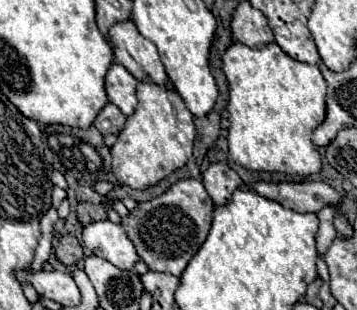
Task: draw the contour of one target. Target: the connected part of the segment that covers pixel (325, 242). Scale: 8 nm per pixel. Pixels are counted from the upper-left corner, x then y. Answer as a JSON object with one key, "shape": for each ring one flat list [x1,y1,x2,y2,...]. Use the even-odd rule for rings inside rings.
{"shape":[[327,205,317,213,317,217,319,217,319,231,317,231,317,251,319,251,319,255,323,255,329,249,329,245,333,243,333,239,337,235,335,227,333,227,333,215,335,215,337,207,339,205]]}

